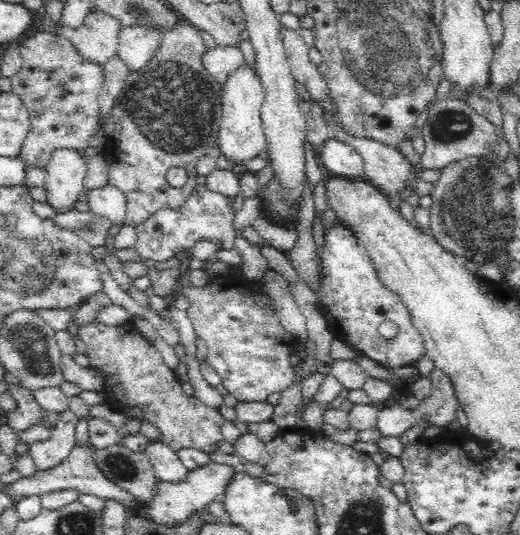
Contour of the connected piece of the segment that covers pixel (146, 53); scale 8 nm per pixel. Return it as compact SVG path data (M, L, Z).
M122 26L118 35L117 55L130 72L136 72L155 56L164 34L162 26Z

